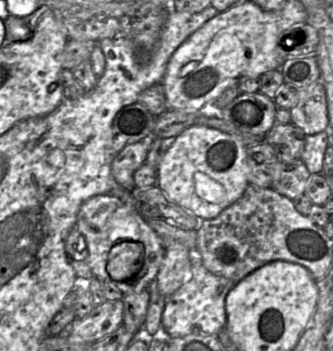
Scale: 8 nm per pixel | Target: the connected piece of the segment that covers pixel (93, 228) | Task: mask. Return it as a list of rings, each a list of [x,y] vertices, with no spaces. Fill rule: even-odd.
[[[112,193],[94,196],[82,204],[78,211],[76,229],[85,239],[87,248],[86,262],[94,277],[104,280],[119,289],[124,296],[139,293],[148,289],[150,283],[157,278],[162,261],[166,254],[163,241],[142,217],[138,208]],[[124,241],[136,241],[144,247],[144,262],[140,271],[126,281],[113,280],[106,270],[108,254],[111,248]]]

